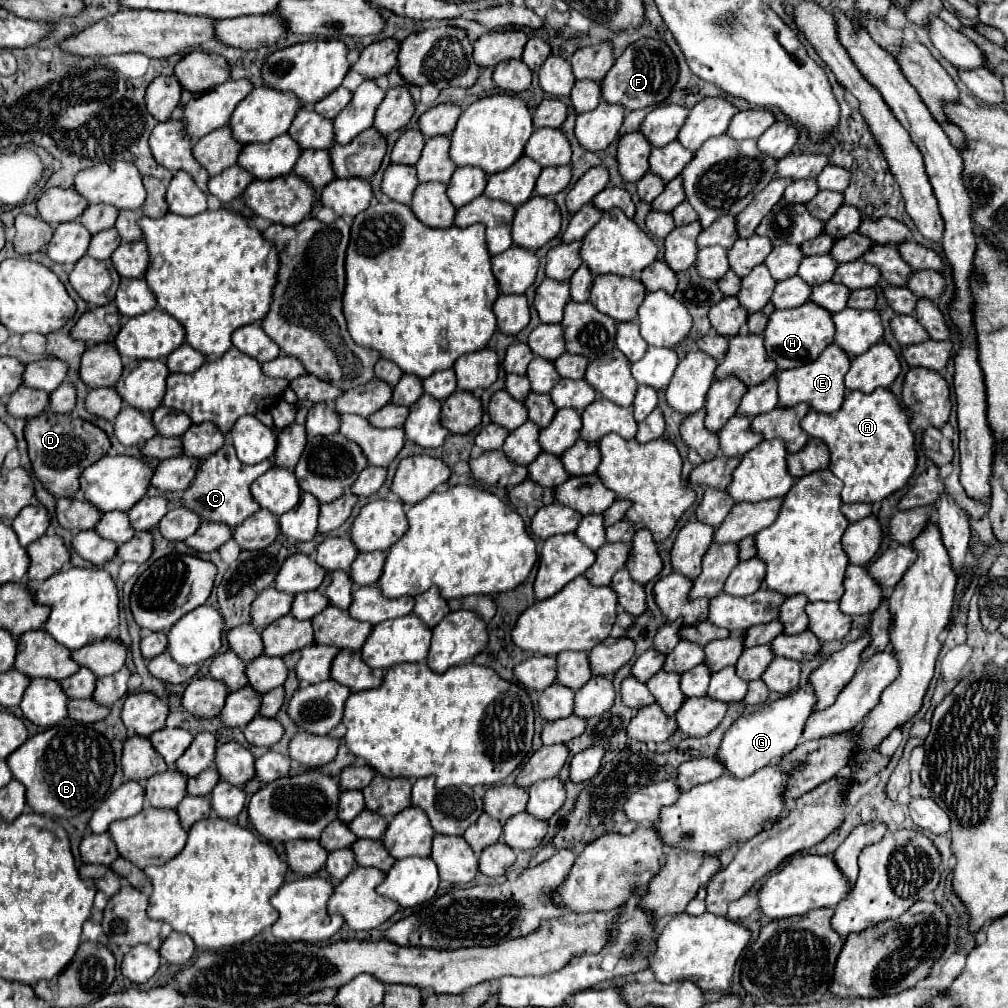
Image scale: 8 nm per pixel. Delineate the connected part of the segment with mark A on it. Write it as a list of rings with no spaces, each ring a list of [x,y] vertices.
[[[889,389],[873,393],[849,391],[835,415],[809,411],[801,421],[803,431],[823,439],[831,451],[829,469],[845,483],[843,503],[875,503],[905,487],[917,467],[915,435],[909,429],[909,415]]]

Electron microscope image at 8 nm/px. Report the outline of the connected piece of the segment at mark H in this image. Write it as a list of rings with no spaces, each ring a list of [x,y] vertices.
[[[807,301],[793,309],[783,311],[777,309],[769,317],[765,329],[765,347],[767,353],[771,353],[771,359],[777,361],[779,369],[795,369],[815,361],[821,355],[821,351],[833,343],[833,337],[835,337],[835,323],[831,319],[831,313],[827,313],[827,309],[819,307],[817,303]]]

